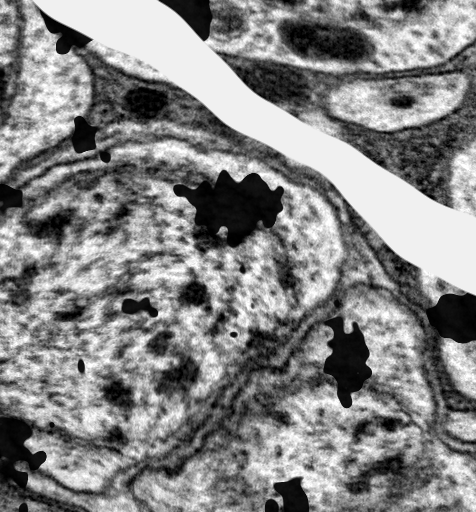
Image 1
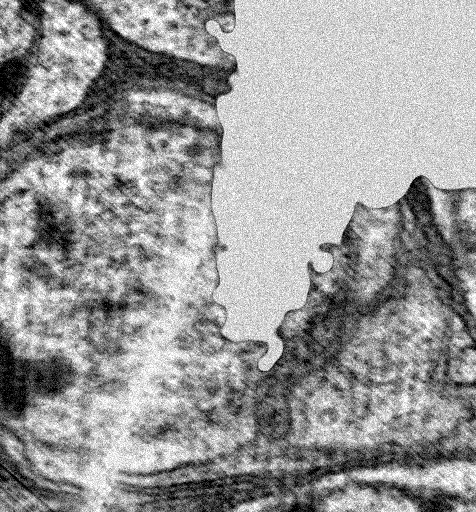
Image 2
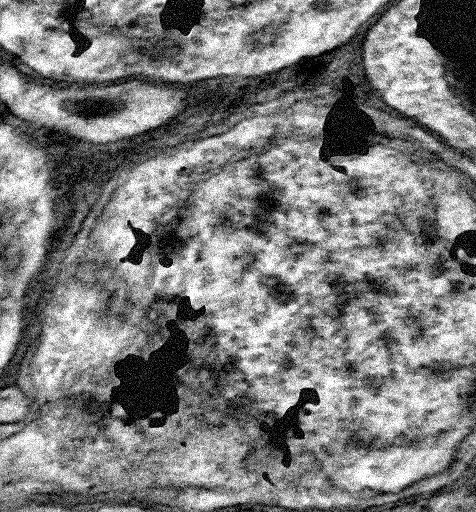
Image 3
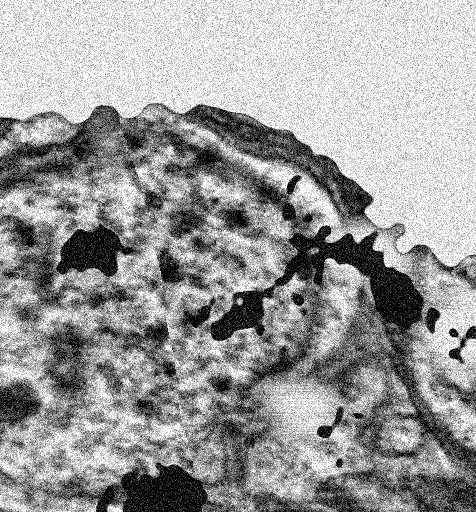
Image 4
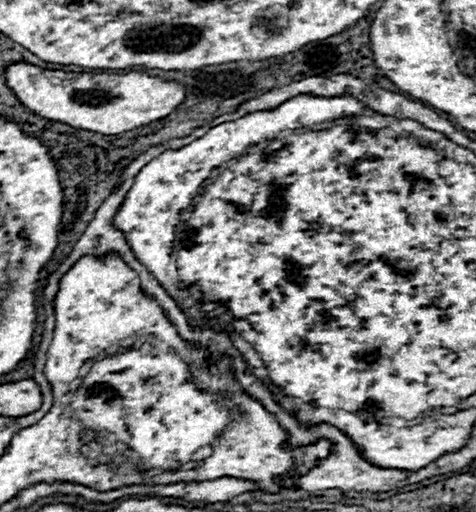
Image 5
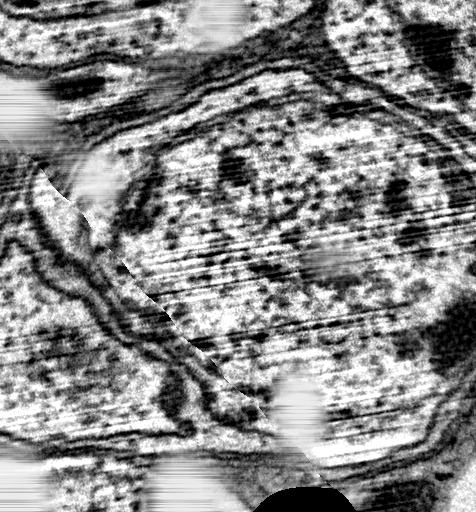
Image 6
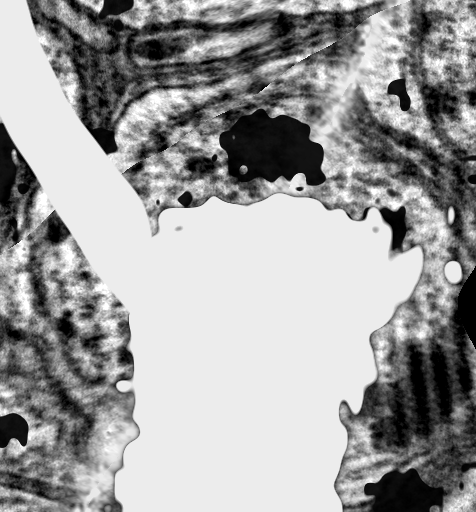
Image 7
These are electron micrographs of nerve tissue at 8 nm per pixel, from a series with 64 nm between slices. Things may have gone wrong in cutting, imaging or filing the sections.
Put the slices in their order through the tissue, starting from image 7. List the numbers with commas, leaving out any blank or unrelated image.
7, 4, 2, 6, 3, 5, 1

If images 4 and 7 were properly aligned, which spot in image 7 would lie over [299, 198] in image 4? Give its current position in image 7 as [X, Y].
[157, 117]

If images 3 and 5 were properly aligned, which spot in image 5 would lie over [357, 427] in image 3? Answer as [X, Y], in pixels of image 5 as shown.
[376, 408]

